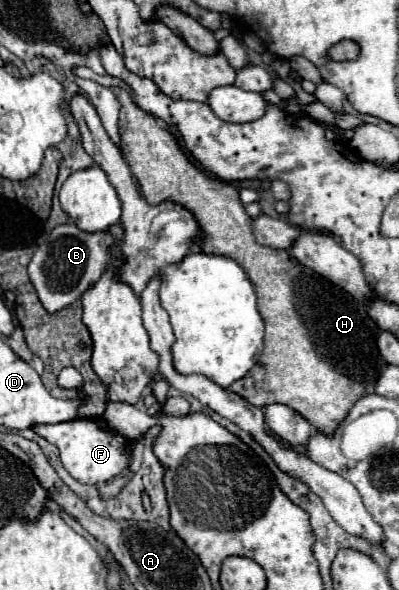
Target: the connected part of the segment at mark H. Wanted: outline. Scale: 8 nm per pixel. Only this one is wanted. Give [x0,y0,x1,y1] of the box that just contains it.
[113,86,383,436]

